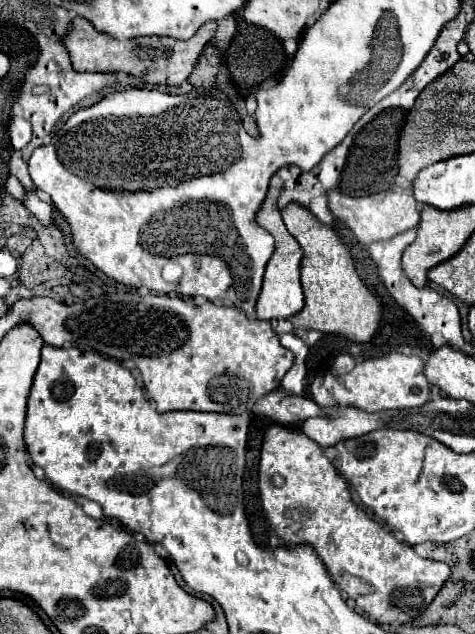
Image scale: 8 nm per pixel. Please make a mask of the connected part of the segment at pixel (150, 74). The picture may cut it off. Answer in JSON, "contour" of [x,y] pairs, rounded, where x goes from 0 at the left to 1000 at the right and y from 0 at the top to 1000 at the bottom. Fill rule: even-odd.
{"contour":[[[177,27],[152,30],[152,46],[131,58],[135,74],[143,77],[152,106],[160,112],[202,112],[202,115],[269,115],[278,121],[295,121],[299,128],[316,134],[358,134],[379,137],[383,128],[396,125],[404,115],[417,87],[425,84],[429,71],[451,58],[455,52],[455,33],[429,36],[413,55],[396,65],[375,65],[362,58],[282,58],[269,65],[244,65],[232,55],[219,55],[185,36]]]}

